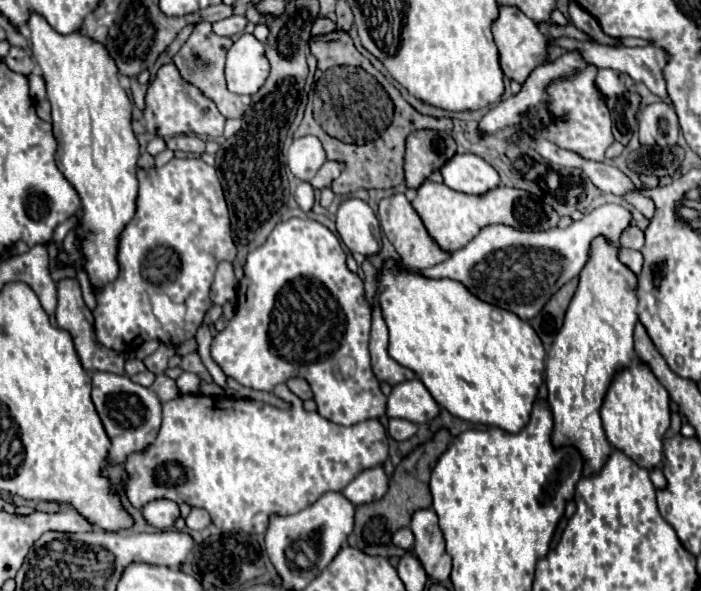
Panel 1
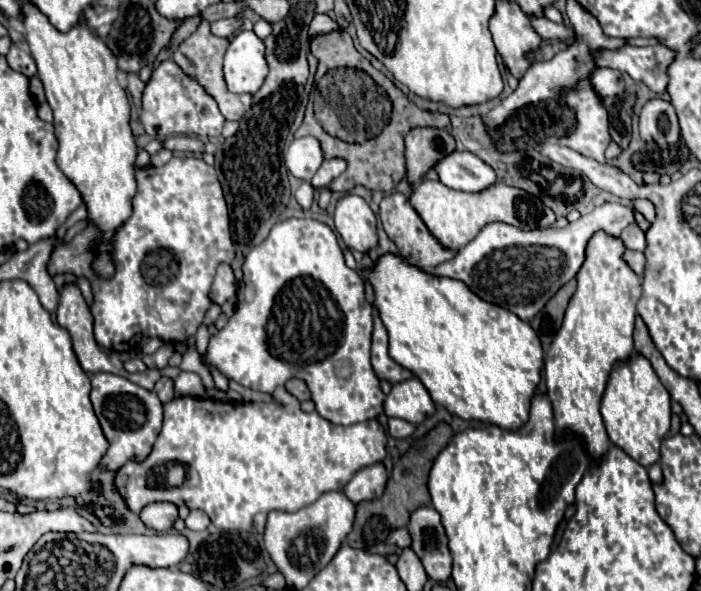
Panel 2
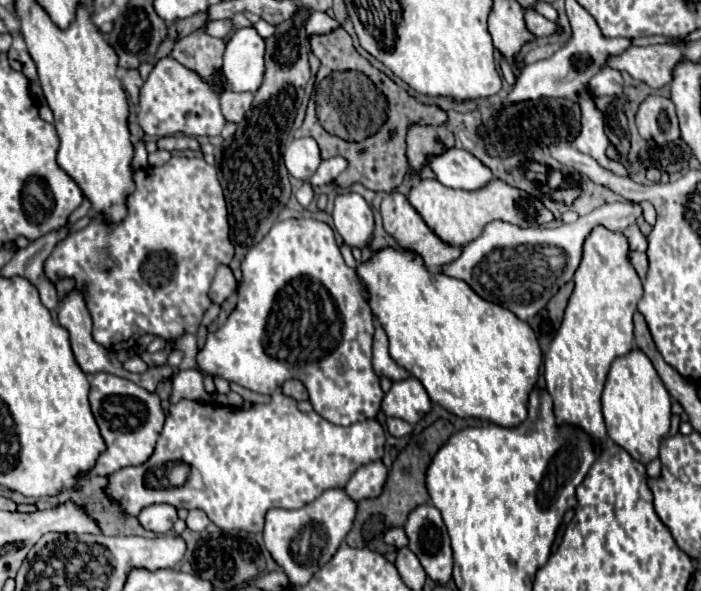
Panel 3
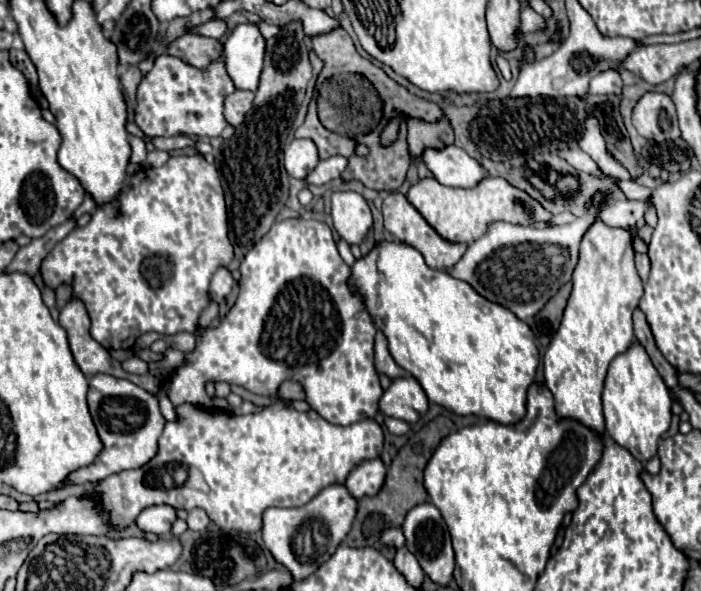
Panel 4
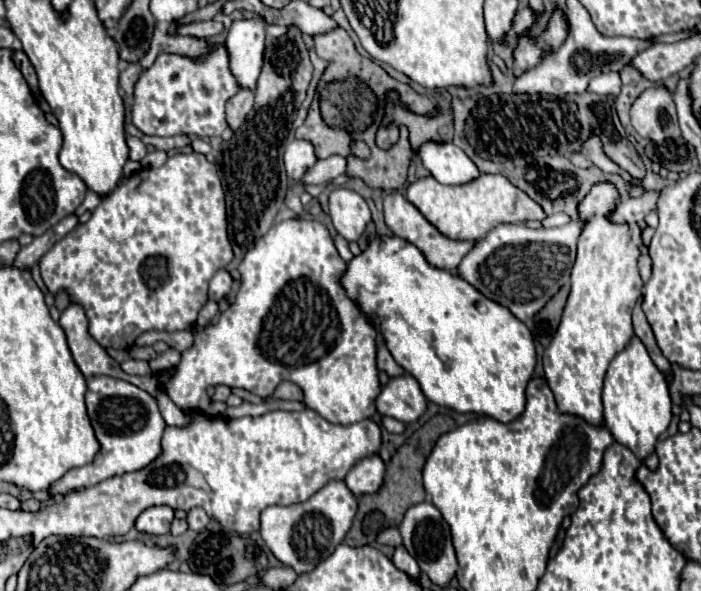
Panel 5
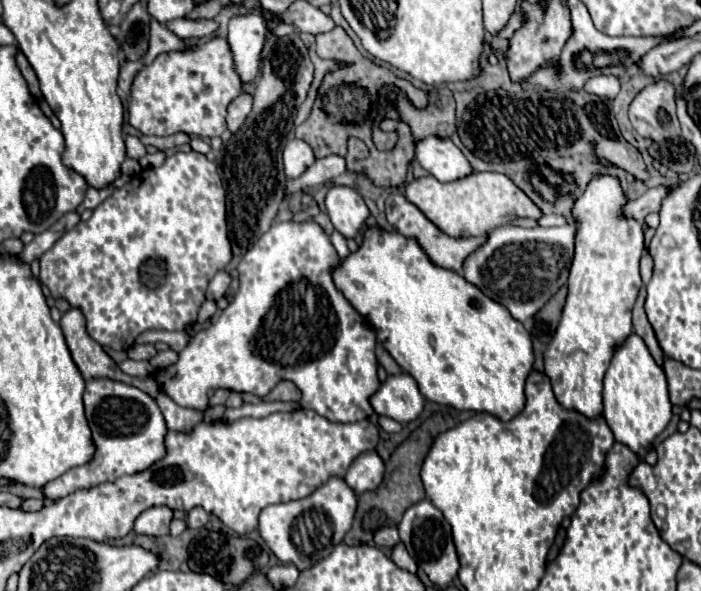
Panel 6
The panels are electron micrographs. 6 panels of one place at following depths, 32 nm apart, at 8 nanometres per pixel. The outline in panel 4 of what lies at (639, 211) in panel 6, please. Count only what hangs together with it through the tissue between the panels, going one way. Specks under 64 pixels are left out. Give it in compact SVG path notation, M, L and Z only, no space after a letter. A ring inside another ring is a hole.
M616 200L604 206L604 210L576 218L570 224L546 228L494 222L482 238L468 246L466 254L450 274L468 282L484 298L506 306L520 320L532 318L558 292L558 288L570 280L578 262L578 244L596 218L602 218L608 226L634 226L640 218L644 218L650 206L652 200Z

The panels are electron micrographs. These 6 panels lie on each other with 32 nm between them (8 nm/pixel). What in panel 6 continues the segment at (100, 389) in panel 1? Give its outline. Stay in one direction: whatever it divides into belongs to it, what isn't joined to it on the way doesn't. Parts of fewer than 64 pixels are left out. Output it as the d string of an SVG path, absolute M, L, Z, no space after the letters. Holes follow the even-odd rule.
M94 378L86 382L84 410L86 410L88 426L92 430L96 462L88 462L86 466L72 468L60 478L44 484L44 488L40 490L46 500L60 500L72 494L74 490L94 488L104 482L112 482L124 476L132 476L136 472L144 472L152 464L156 464L156 460L162 460L166 456L166 444L164 444L164 436L168 432L166 420L156 400L150 398L146 392L122 382Z

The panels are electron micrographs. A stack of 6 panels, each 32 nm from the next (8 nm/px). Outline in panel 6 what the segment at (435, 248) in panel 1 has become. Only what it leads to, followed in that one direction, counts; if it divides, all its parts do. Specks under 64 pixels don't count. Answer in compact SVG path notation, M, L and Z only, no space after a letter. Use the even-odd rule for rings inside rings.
M390 194L386 198L386 216L390 220L390 224L394 226L396 232L404 234L404 236L414 236L418 240L418 244L424 248L424 252L430 256L430 260L442 268L450 268L456 270L458 274L464 268L464 260L476 252L476 248L480 248L480 244L484 244L486 236L470 236L470 238L450 238L448 234L444 234L436 224L432 224L412 202L408 202L402 194Z

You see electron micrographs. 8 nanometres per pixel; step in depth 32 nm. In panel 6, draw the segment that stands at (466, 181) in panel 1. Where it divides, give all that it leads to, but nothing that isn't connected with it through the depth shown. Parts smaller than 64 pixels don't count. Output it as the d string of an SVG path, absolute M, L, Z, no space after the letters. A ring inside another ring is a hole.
M428 136L416 142L418 164L436 176L440 182L450 182L472 172L464 154L454 146L450 138Z

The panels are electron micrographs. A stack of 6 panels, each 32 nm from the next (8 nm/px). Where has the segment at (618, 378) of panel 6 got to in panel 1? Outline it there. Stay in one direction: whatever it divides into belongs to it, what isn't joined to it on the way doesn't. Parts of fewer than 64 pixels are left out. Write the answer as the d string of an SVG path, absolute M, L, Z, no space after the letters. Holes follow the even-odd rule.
M640 360L634 368L624 368L614 374L600 412L606 436L614 448L622 450L646 470L662 462L662 440L670 428L670 396Z

